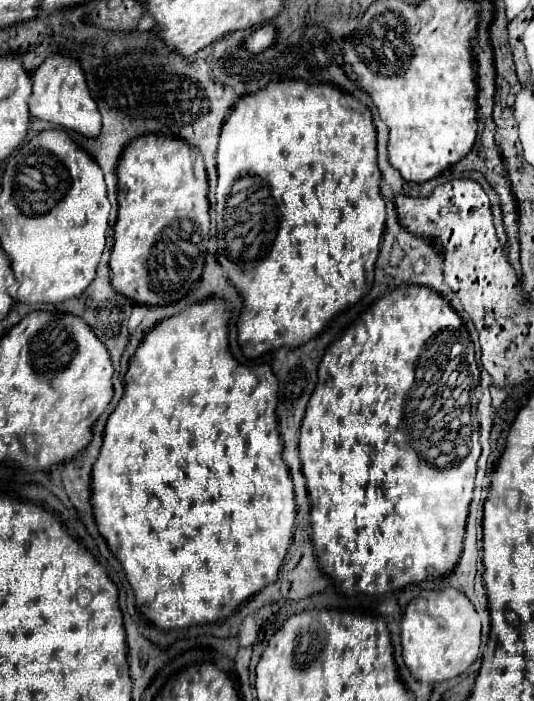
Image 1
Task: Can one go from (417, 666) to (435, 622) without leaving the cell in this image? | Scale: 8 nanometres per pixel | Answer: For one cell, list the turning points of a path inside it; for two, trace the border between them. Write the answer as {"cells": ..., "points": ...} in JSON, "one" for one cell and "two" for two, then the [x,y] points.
{"cells":"one","points":[[414,657]]}

